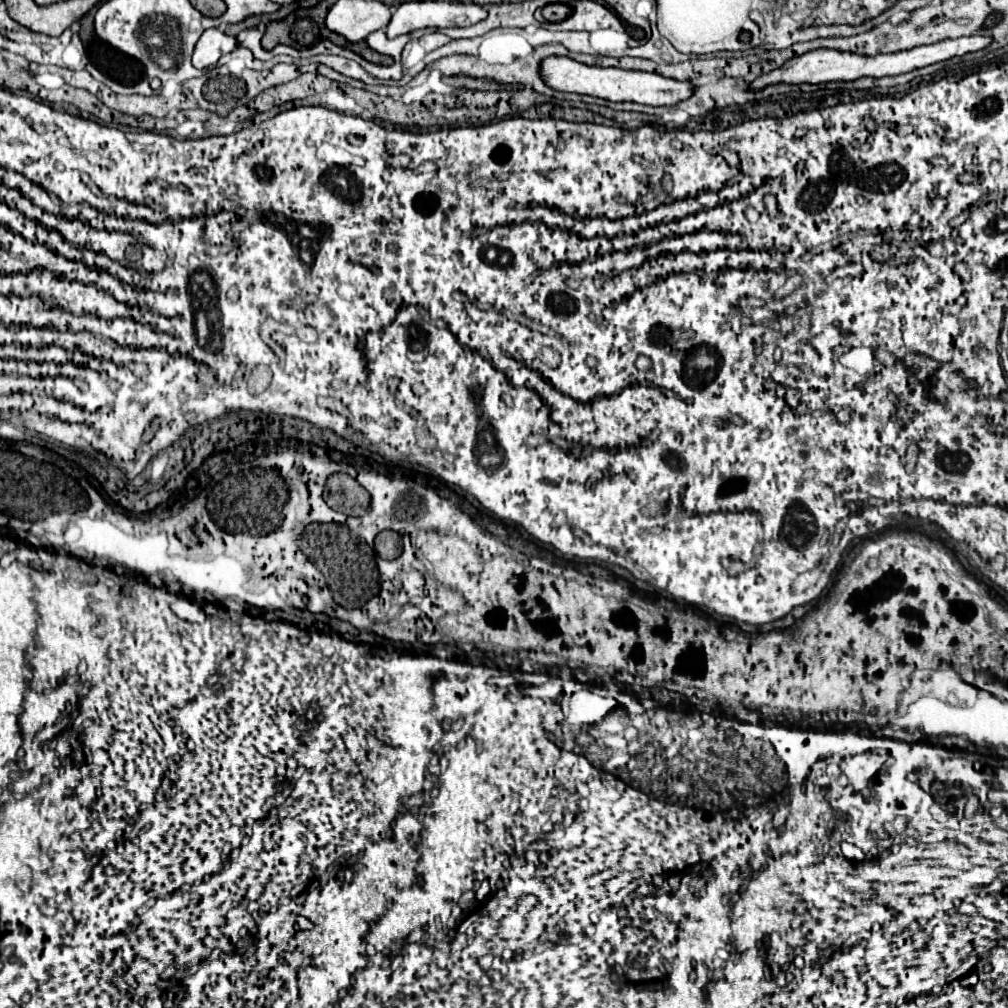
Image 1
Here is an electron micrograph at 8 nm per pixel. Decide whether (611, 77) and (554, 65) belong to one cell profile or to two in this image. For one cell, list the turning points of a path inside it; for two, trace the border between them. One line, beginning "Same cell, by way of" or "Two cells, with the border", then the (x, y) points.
Same cell, by way of (584, 72)

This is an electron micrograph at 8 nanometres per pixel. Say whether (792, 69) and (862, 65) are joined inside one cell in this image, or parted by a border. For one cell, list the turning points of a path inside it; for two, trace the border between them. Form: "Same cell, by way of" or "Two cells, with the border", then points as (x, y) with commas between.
Same cell, by way of (827, 65)

